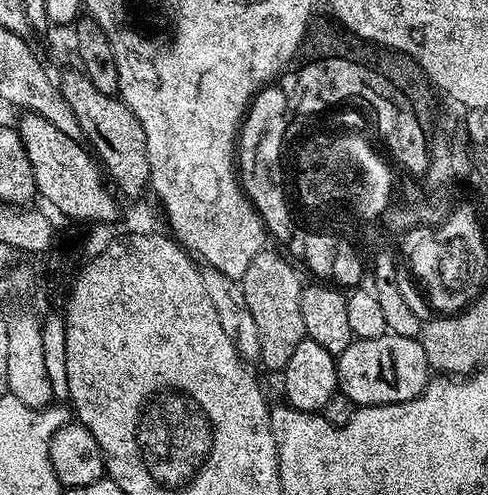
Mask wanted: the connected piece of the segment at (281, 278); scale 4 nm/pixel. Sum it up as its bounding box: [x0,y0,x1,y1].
[241,246,307,370]

